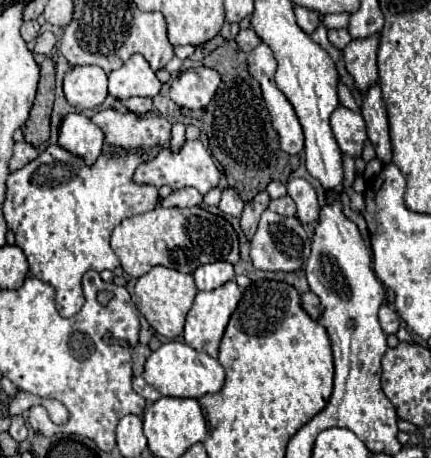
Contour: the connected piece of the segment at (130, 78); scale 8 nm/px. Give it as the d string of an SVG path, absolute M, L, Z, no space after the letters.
M133 54L121 68L107 74L109 94L127 100L133 96L153 98L161 90L161 82L141 54Z

